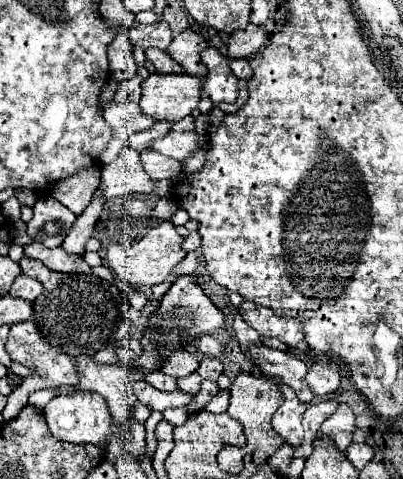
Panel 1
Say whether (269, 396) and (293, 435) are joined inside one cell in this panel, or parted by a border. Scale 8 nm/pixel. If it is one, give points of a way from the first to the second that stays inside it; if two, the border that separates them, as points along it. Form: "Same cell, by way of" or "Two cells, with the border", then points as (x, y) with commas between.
Two cells, with the border (279, 384), (281, 394), (283, 395), (283, 403), (274, 413), (271, 424), (274, 431), (279, 433), (279, 436), (282, 436), (285, 442)

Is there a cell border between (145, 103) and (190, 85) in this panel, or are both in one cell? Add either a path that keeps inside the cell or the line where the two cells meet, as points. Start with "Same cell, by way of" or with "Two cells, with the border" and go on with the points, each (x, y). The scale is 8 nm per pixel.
Same cell, by way of (167, 85)

